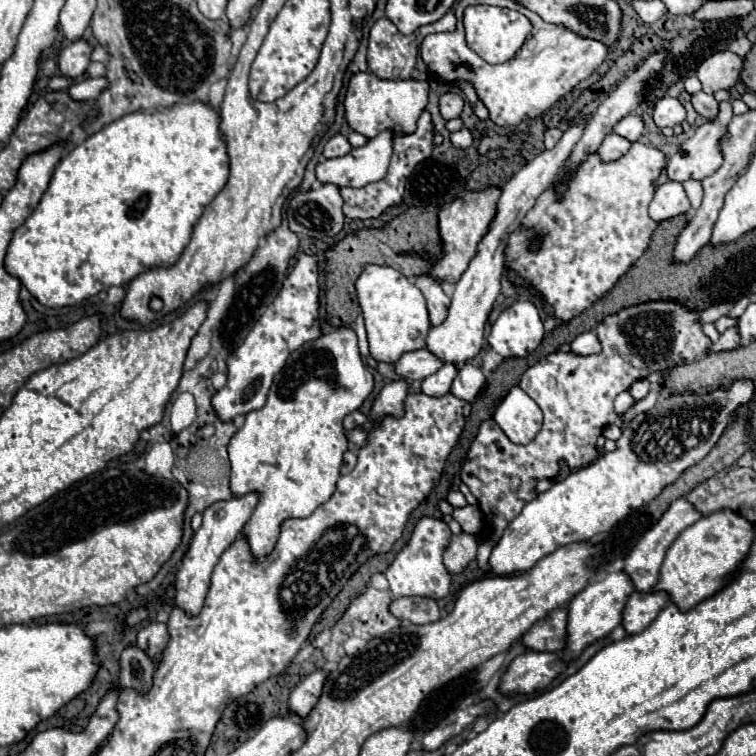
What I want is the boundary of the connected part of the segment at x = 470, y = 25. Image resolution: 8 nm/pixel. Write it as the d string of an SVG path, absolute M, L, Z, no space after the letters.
M469 5L463 13L463 27L467 45L487 63L503 63L511 59L525 43L525 37L531 33L531 23L525 15L521 15L519 11L491 5Z

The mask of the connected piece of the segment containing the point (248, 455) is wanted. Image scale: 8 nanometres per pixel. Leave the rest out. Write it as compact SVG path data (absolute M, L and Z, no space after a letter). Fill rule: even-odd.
M339 327L293 351L281 373L277 373L273 379L267 403L261 409L247 413L245 425L229 441L231 491L233 495L259 491L259 503L243 529L243 535L249 539L251 551L257 559L263 559L273 551L279 537L279 527L285 519L309 517L333 495L343 453L349 447L343 429L343 417L357 411L371 391L373 375L359 355L357 335L351 327Z

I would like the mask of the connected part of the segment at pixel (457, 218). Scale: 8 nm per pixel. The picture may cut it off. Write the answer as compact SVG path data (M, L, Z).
M487 187L483 191L467 191L455 199L449 207L439 211L439 235L441 235L441 253L443 257L431 267L431 273L439 281L457 283L457 279L467 269L473 255L477 255L477 245L489 231L489 223L497 213L497 199L501 195L499 187Z

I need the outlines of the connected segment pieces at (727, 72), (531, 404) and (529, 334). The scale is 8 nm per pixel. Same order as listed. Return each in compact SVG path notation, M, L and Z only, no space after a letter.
M717 51L705 59L697 69L697 79L705 93L715 93L719 89L729 89L739 81L739 71L743 59L731 51Z
M515 385L503 403L497 407L493 419L505 431L513 443L529 443L543 425L543 413L539 405Z
M517 301L493 323L487 337L501 357L527 357L543 339L543 323L531 301Z

